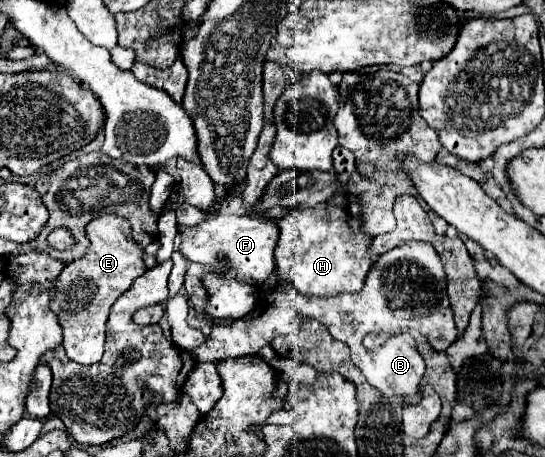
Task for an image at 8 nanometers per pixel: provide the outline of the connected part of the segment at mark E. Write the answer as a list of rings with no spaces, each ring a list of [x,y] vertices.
[[[101,214],[93,218],[85,228],[85,236],[89,240],[85,254],[67,264],[57,278],[51,308],[59,316],[63,328],[63,348],[67,350],[67,356],[79,364],[89,366],[97,362],[97,356],[103,352],[109,308],[133,286],[135,278],[147,272],[143,264],[145,252],[129,236],[129,232],[129,222],[123,216]]]

